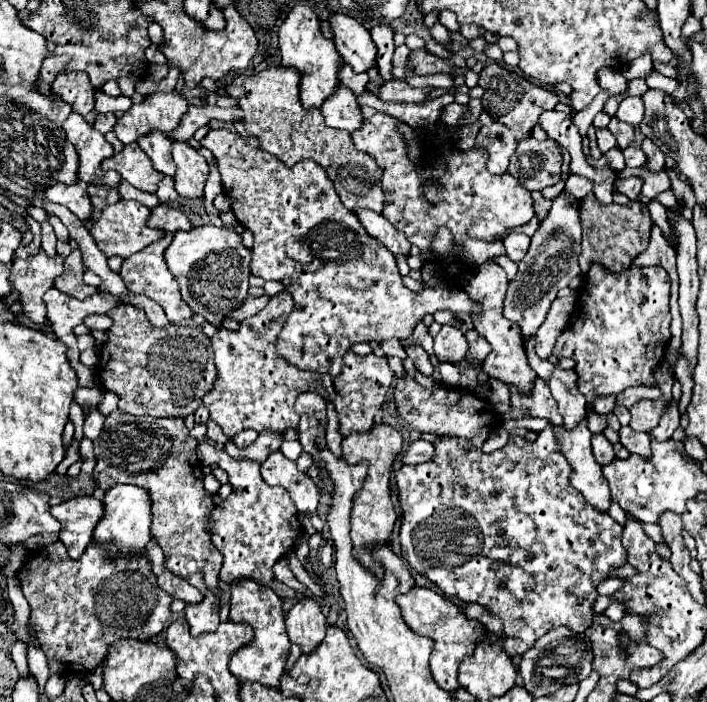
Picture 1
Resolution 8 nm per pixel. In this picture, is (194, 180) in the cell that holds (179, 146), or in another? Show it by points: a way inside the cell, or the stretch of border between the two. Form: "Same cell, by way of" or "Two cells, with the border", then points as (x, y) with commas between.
Same cell, by way of (187, 169)

